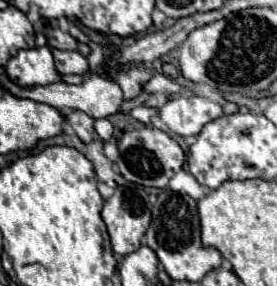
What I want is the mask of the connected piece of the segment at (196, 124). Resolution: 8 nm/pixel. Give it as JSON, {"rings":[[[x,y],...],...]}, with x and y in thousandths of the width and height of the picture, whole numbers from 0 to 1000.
{"rings":[[[650,336],[578,371],[578,420],[643,476],[708,476],[736,434],[794,413],[809,392],[787,357],[729,336]]]}

